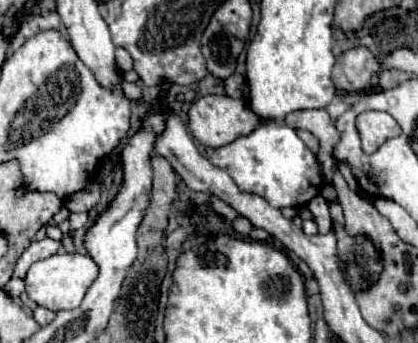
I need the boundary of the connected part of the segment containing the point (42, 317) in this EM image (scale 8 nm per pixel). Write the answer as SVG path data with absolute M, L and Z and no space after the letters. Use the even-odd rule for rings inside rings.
M37 306L37 308L33 310L33 318L35 318L35 322L37 322L39 326L47 326L47 324L55 318L55 312L51 312L51 310L43 308L43 306Z

